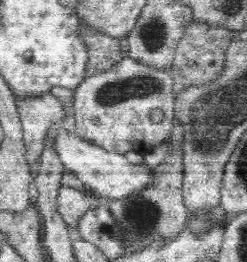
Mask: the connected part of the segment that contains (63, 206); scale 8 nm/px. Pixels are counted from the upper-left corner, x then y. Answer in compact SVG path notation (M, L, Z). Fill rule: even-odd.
M62 185L58 191L56 208L65 223L74 231L75 223L81 219L81 215L101 203L102 197L89 189L83 191Z

